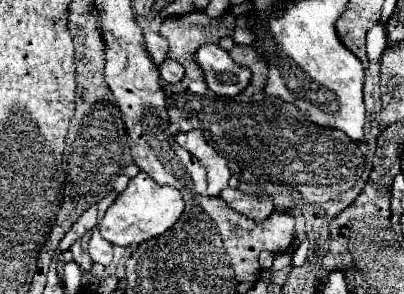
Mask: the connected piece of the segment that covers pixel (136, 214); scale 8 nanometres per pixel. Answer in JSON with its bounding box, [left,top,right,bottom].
[99,171,185,247]

